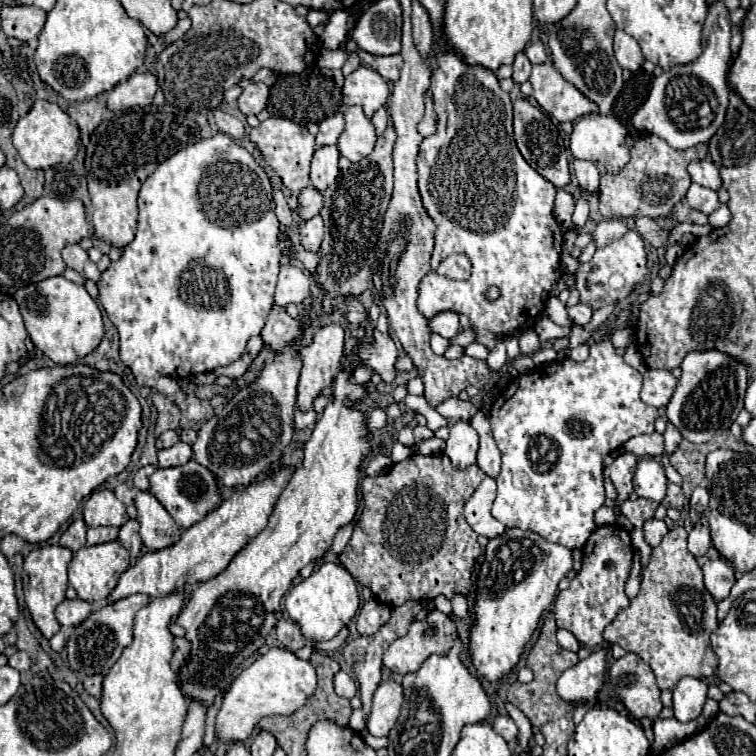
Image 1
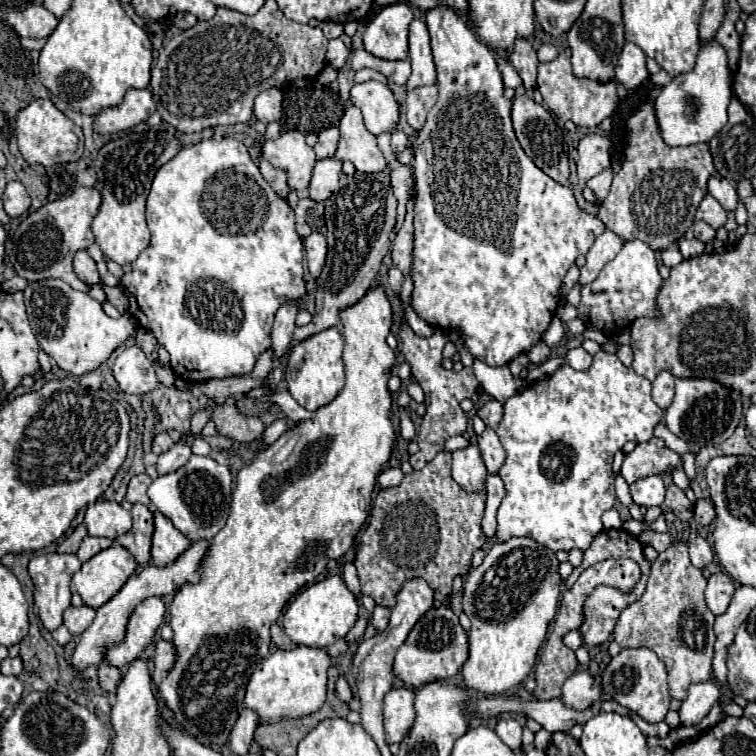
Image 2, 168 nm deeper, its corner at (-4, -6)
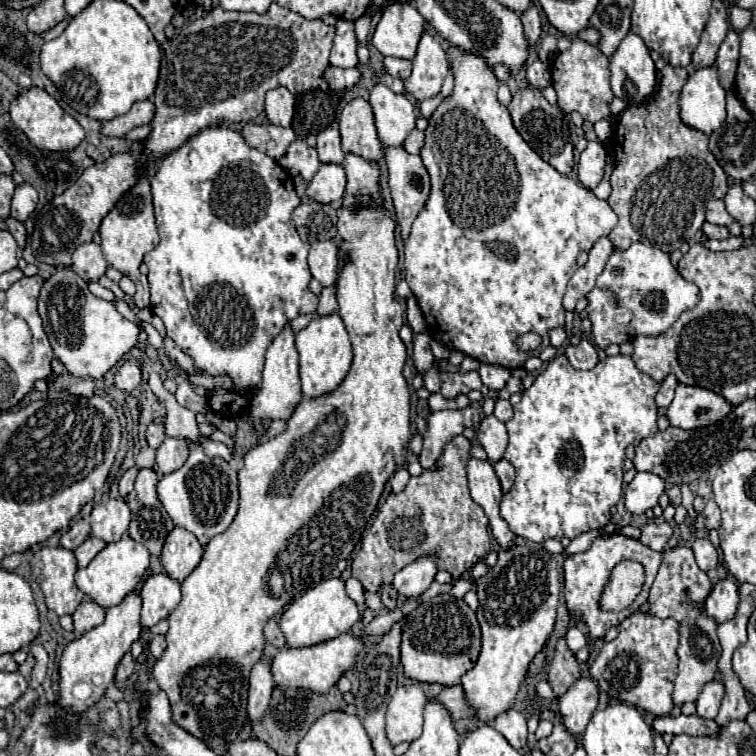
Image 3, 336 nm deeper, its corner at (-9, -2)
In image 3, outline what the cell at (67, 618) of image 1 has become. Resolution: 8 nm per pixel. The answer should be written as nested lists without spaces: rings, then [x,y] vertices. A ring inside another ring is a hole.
[[[82,602],[76,608],[76,612],[72,614],[72,618],[74,618],[74,632],[78,636],[82,636],[90,628],[102,624],[104,616],[106,616],[106,610],[102,606],[98,606],[96,602]]]

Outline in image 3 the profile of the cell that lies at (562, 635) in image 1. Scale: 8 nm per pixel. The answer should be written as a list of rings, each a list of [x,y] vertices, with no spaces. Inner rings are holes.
[[[570,628],[568,634],[566,634],[566,644],[568,644],[568,648],[572,652],[578,652],[580,648],[586,646],[586,638],[584,638],[584,634],[578,628]]]

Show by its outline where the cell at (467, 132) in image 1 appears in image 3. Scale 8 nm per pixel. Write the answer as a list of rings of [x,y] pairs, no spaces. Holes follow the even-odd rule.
[[[450,48],[448,50],[448,60],[452,64],[452,74],[454,74],[454,90],[452,94],[436,108],[436,112],[430,116],[430,124],[426,128],[426,144],[420,152],[422,156],[422,162],[432,178],[432,192],[430,192],[430,198],[426,202],[426,206],[420,210],[420,214],[416,216],[414,224],[412,224],[412,230],[406,238],[406,244],[404,244],[404,280],[408,282],[410,290],[414,292],[416,300],[418,300],[418,306],[424,314],[424,320],[426,320],[426,332],[442,342],[444,346],[448,348],[454,348],[466,356],[472,356],[480,362],[486,362],[486,364],[496,364],[496,366],[504,366],[504,368],[522,368],[524,362],[532,356],[540,356],[540,352],[550,346],[550,338],[542,338],[542,344],[532,350],[532,352],[520,352],[514,342],[520,334],[526,334],[526,332],[536,332],[540,336],[546,336],[552,328],[558,328],[558,326],[564,326],[564,306],[562,306],[562,296],[566,292],[566,284],[570,280],[570,276],[578,270],[578,264],[576,264],[576,258],[578,258],[578,252],[582,250],[590,250],[594,246],[594,240],[602,238],[602,236],[608,236],[610,230],[616,226],[618,222],[618,216],[614,214],[614,210],[608,206],[606,200],[600,200],[594,196],[592,190],[584,188],[580,182],[560,174],[558,170],[554,170],[548,162],[544,162],[526,142],[524,138],[516,132],[516,128],[512,126],[512,120],[510,120],[510,114],[508,114],[508,108],[502,106],[498,100],[496,100],[496,90],[498,90],[498,80],[494,76],[494,72],[488,68],[486,60],[482,60],[480,56],[470,56],[468,52],[462,52],[460,48]]]

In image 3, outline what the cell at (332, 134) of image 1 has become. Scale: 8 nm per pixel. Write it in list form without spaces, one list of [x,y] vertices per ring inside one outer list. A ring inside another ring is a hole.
[[[326,128],[318,134],[316,150],[322,164],[342,164],[344,152],[340,148],[340,132],[338,128]]]

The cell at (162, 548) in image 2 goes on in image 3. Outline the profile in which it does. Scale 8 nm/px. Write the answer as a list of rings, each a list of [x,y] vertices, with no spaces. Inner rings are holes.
[[[174,528],[166,538],[160,562],[164,570],[178,582],[182,582],[202,560],[202,546],[194,534],[184,528]]]

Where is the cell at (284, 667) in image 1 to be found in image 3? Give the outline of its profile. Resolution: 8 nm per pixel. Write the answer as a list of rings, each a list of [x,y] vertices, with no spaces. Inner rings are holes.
[[[350,632],[340,634],[338,638],[328,640],[324,644],[308,648],[282,648],[270,662],[274,672],[274,682],[280,688],[310,688],[312,692],[328,692],[330,686],[334,686],[338,678],[354,666],[356,656],[360,654],[362,648],[364,642],[360,640],[360,636],[354,636]]]

